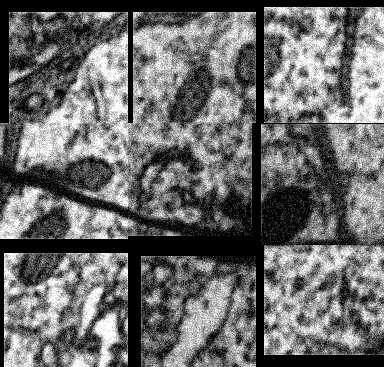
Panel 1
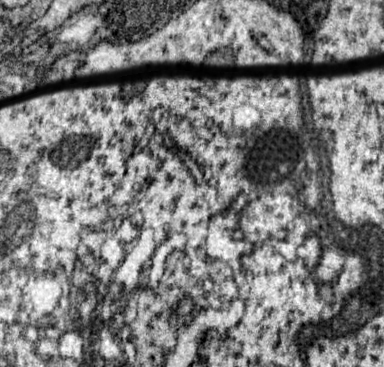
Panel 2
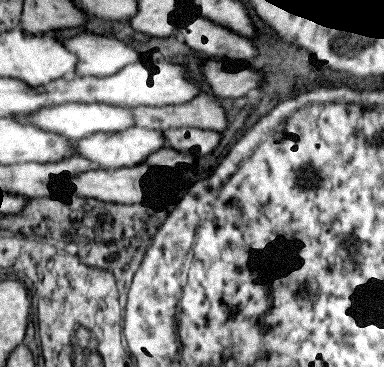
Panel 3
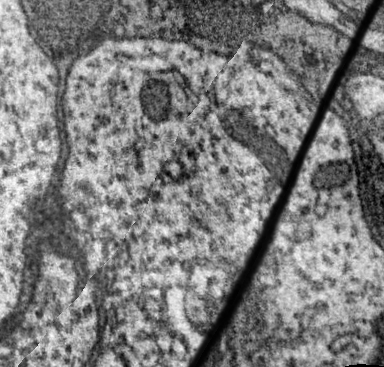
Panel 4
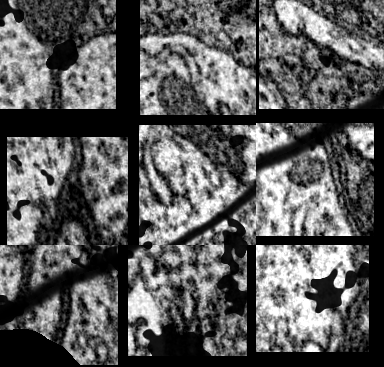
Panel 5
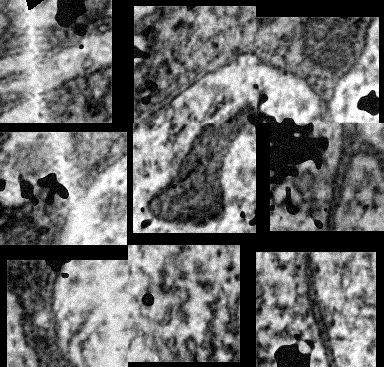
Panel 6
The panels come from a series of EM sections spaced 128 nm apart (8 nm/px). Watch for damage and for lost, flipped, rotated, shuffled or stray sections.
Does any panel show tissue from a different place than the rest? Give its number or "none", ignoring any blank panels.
3

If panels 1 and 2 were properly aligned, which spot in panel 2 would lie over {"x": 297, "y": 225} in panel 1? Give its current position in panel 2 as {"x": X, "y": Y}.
{"x": 288, "y": 168}

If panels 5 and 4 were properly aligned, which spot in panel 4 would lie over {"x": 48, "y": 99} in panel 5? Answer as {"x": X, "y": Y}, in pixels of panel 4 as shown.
{"x": 58, "y": 121}

